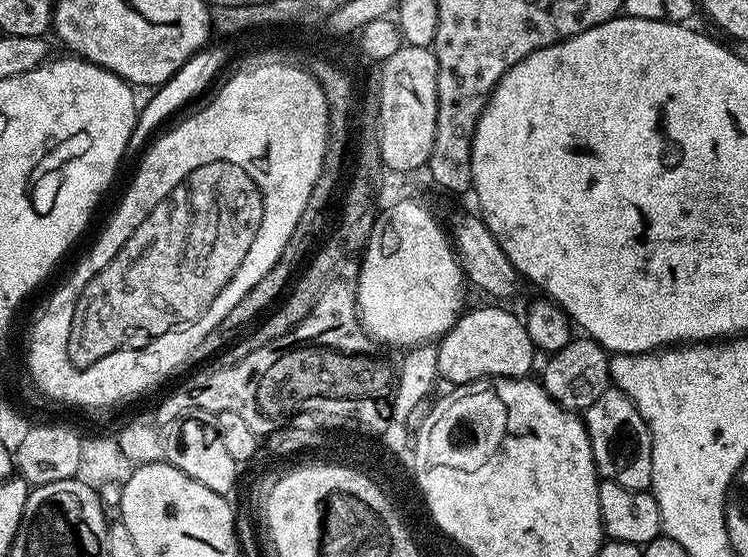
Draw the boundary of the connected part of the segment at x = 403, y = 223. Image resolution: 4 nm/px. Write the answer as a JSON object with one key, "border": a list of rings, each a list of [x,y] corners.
{"border":[[[400,200],[388,216],[388,241],[384,244],[384,252],[372,251],[363,253],[364,265],[359,265],[356,277],[356,312],[365,332],[377,345],[386,344],[399,350],[439,341],[456,325],[466,308],[466,277],[452,246],[449,229],[440,225],[430,205],[420,200]]]}

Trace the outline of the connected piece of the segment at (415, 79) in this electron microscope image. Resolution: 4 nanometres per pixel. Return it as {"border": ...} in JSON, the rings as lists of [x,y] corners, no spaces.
{"border":[[[413,44],[401,46],[398,54],[390,54],[390,58],[382,61],[378,71],[380,73],[380,122],[378,131],[380,134],[380,149],[382,150],[385,169],[387,169],[389,173],[412,172],[415,168],[423,169],[430,158],[430,150],[434,150],[434,126],[438,118],[438,62],[436,61],[436,55],[432,53],[431,47],[419,48]]]}

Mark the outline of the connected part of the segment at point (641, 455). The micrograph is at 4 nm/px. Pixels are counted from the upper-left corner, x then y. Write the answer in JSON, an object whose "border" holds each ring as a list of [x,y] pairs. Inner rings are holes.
{"border":[[[609,386],[602,394],[602,398],[598,398],[598,402],[594,402],[594,406],[584,409],[582,419],[590,438],[590,450],[594,454],[597,473],[603,479],[618,482],[618,486],[626,486],[630,490],[642,492],[651,489],[652,435],[642,418],[642,414],[638,414],[632,399],[625,392],[620,391],[619,388]]]}

